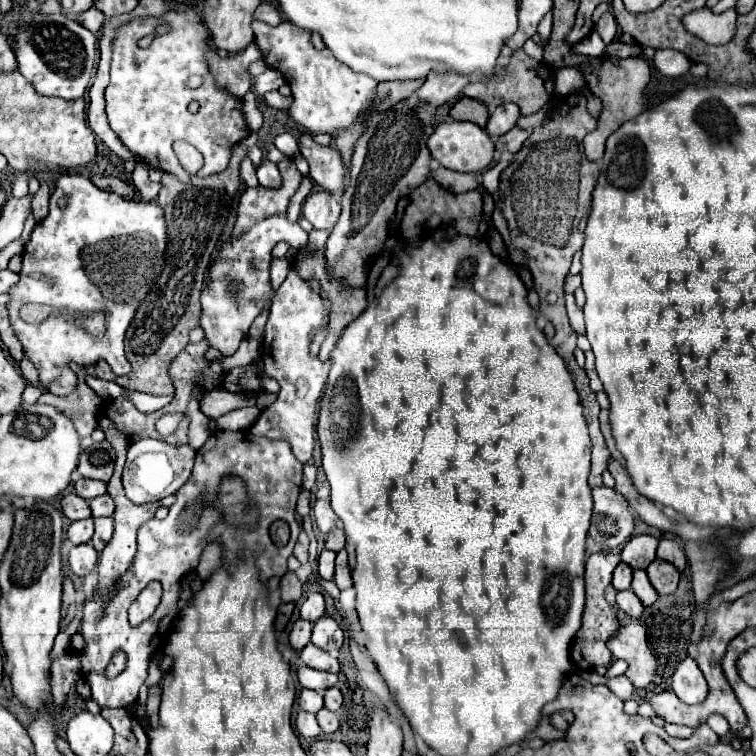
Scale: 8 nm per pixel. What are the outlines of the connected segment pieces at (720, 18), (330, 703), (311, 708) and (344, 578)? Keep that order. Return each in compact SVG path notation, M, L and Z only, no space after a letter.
M701 8L687 14L683 24L689 24L689 32L707 44L727 44L735 34L735 18L735 10L713 14L709 8Z
M327 688L325 690L325 708L327 710L339 710L343 704L343 696L341 696L341 690L339 688Z
M303 688L301 694L299 694L299 706L301 706L301 710L315 714L315 712L319 712L323 708L323 694Z
M341 550L341 552L337 554L333 582L337 584L339 590L345 590L345 588L351 586L351 572L349 572L349 564L347 564L347 550Z

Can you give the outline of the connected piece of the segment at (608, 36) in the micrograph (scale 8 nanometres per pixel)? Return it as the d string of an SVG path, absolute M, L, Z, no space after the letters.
M605 12L596 23L595 30L599 32L599 36L603 38L605 44L611 44L615 40L615 34L617 34L617 24L615 24L613 14Z

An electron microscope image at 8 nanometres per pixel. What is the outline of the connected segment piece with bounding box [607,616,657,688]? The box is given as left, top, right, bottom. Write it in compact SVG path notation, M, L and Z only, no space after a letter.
M627 616L627 624L607 640L607 648L613 658L621 658L629 664L625 676L635 688L647 688L653 682L657 662L647 646L645 626L639 620Z

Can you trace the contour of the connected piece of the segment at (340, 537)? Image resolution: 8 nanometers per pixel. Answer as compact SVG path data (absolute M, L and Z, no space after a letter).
M333 528L333 530L327 534L325 548L327 548L327 550L333 550L333 552L339 552L343 546L345 546L345 532L343 532L341 528Z

